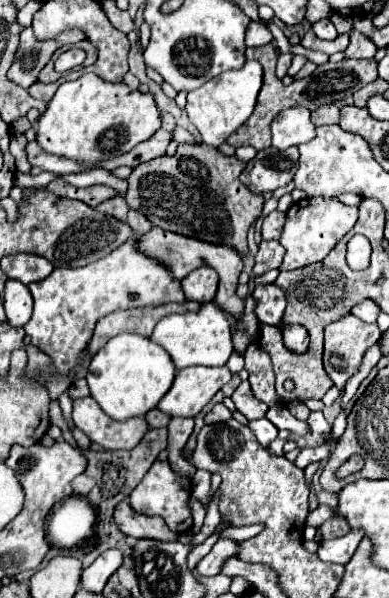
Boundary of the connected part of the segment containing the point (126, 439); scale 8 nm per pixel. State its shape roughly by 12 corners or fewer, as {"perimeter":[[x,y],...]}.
{"perimeter":[[91,396],[71,418],[105,450],[131,450],[149,430],[143,416],[109,418]]}

